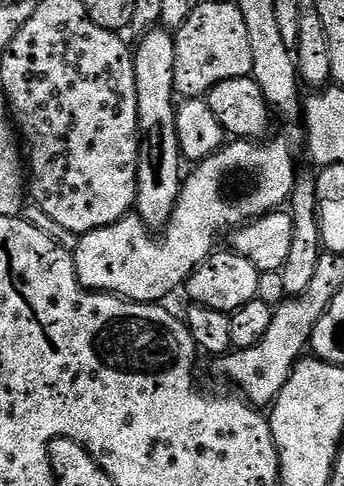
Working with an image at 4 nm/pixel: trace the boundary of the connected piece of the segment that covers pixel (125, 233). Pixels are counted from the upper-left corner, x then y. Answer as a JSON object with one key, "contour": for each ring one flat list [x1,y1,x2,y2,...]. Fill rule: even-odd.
{"contour":[[232,140,204,161,198,162,194,166,195,173,186,174,179,202,165,230,167,238,164,239,163,245,138,215,128,215,109,227,82,234,73,252,77,275,84,289,96,293,109,293,122,297,124,301,162,302,162,297,169,296,178,285,180,288,191,272,216,252,215,240,218,239,219,233,234,231,256,221,266,213,276,212,280,207,286,206,290,202,291,192,295,190,295,157,285,142,267,140]]}

